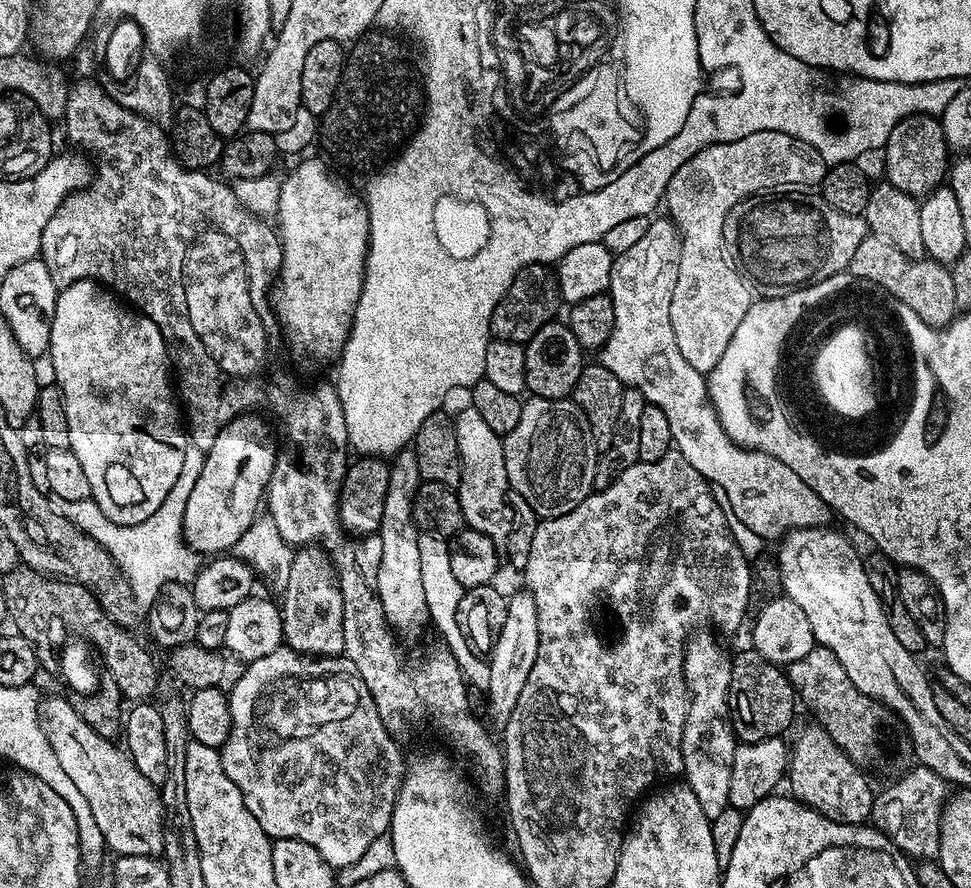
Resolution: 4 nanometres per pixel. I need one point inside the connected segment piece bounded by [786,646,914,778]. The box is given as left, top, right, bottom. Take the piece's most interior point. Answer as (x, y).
(872, 735)

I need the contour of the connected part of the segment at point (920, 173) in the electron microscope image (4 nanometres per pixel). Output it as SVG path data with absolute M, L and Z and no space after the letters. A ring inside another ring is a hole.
M921 112L897 122L894 130L890 130L890 138L884 143L882 155L886 180L898 190L917 198L929 196L934 189L941 187L950 172L950 149L944 125L937 117Z

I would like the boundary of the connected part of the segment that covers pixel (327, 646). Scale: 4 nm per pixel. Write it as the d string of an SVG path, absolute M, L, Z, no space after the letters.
M304 546L299 549L292 557L292 565L290 566L290 574L282 581L284 588L284 600L280 604L280 617L284 623L284 639L287 647L293 652L303 652L305 656L338 656L344 651L344 603L342 602L342 594L340 593L340 582L336 575L336 569L333 565L331 556L320 546Z

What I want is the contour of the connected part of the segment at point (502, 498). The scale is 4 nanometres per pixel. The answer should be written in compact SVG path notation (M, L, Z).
M464 406L460 413L455 413L456 437L458 438L458 454L462 474L458 495L465 525L490 538L498 546L508 543L512 535L514 517L508 503L508 475L506 474L506 458L504 457L504 441L482 419L482 414L470 406Z

